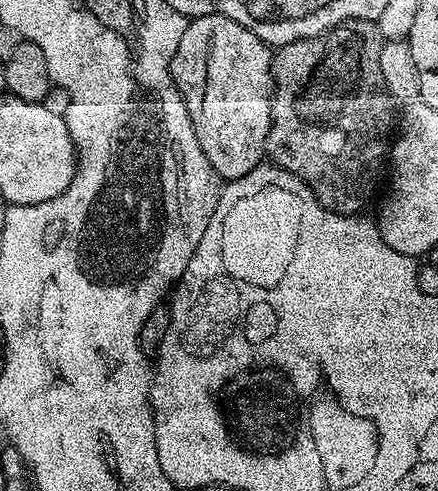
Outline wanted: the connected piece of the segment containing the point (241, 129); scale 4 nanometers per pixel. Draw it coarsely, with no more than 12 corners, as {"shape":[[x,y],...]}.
{"shape":[[226,16],[186,23],[169,72],[222,181],[265,156],[273,54]]}

